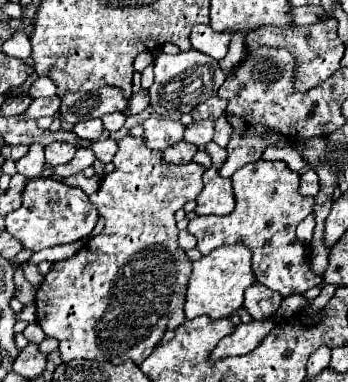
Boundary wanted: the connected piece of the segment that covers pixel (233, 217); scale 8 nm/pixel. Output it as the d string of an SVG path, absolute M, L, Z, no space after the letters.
M256 161L248 163L232 175L236 207L224 217L194 217L188 223L188 231L198 239L196 249L202 255L212 250L244 241L252 251L252 269L258 283L278 291L280 295L304 293L320 283L320 277L312 273L310 265L304 263L304 245L296 237L296 227L314 213L314 199L298 193L300 175L292 171L284 161Z

